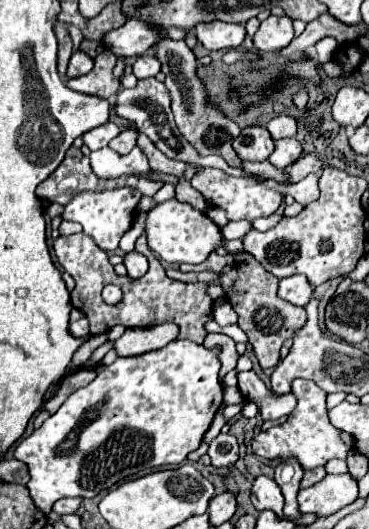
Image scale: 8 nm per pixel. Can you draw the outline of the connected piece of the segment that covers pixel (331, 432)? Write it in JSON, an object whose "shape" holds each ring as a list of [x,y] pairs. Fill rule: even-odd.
{"shape":[[[296,378],[292,380],[292,394],[298,400],[298,406],[288,416],[288,420],[276,428],[260,432],[252,440],[252,450],[262,458],[288,458],[296,456],[302,468],[318,468],[324,466],[332,458],[346,458],[348,446],[340,440],[338,430],[330,424],[326,414],[326,392],[318,388],[312,380]]]}

